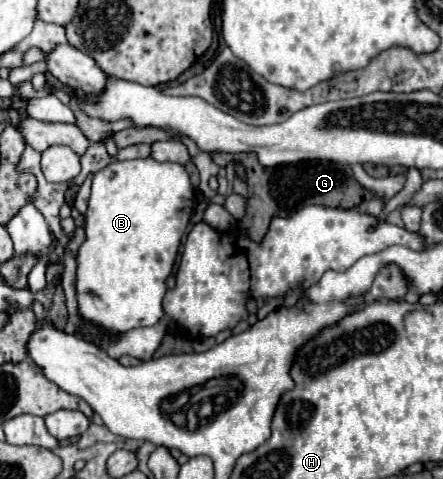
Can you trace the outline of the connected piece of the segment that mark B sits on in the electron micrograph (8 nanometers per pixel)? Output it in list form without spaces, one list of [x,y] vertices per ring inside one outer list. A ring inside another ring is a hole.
[[[112,160],[92,180],[92,196],[86,212],[86,242],[80,246],[76,262],[76,292],[80,316],[108,330],[132,330],[136,326],[154,326],[162,316],[162,298],[166,294],[166,278],[172,272],[180,238],[186,232],[190,214],[194,212],[194,188],[182,164],[144,160]],[[92,294],[106,306],[94,306]]]

